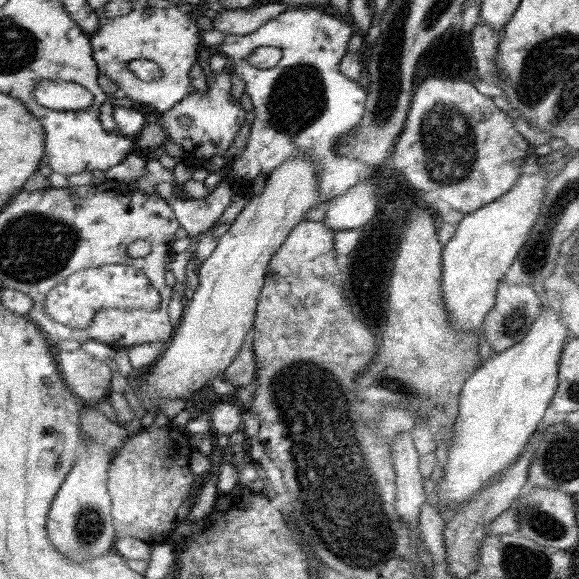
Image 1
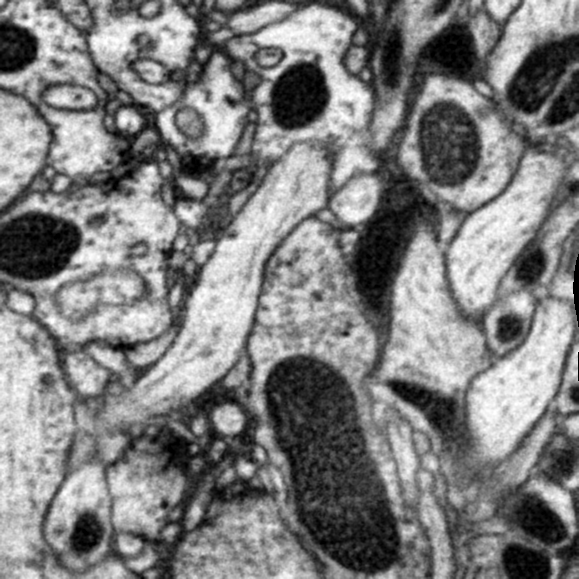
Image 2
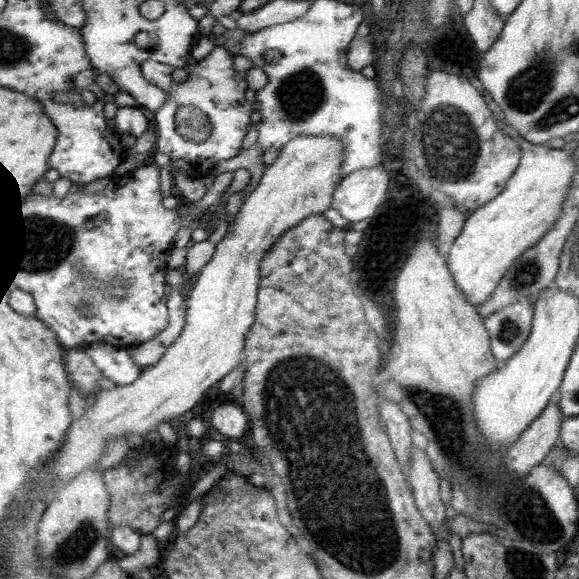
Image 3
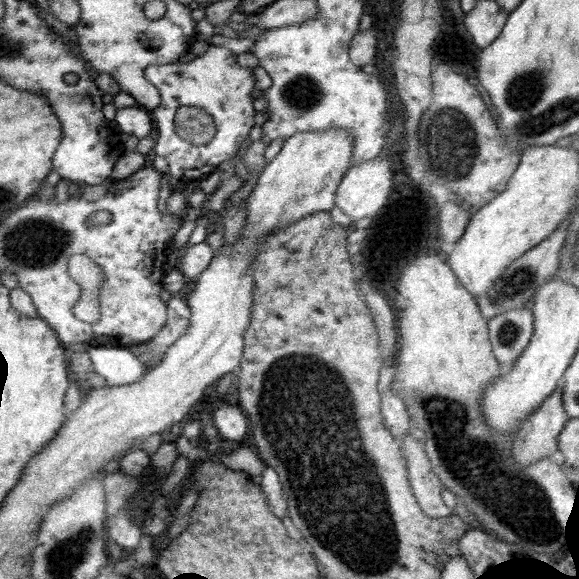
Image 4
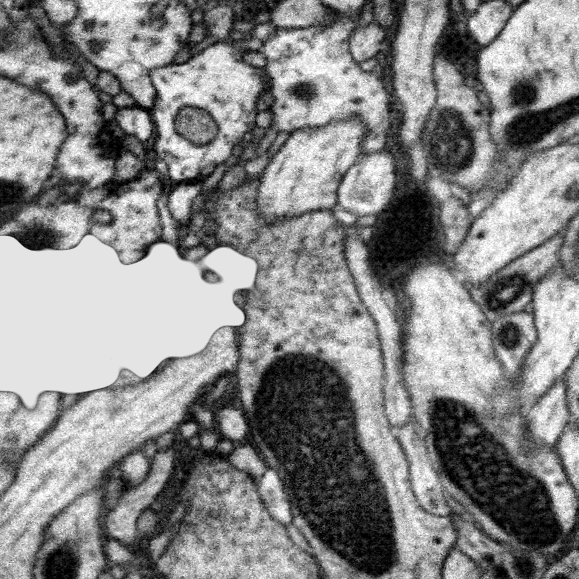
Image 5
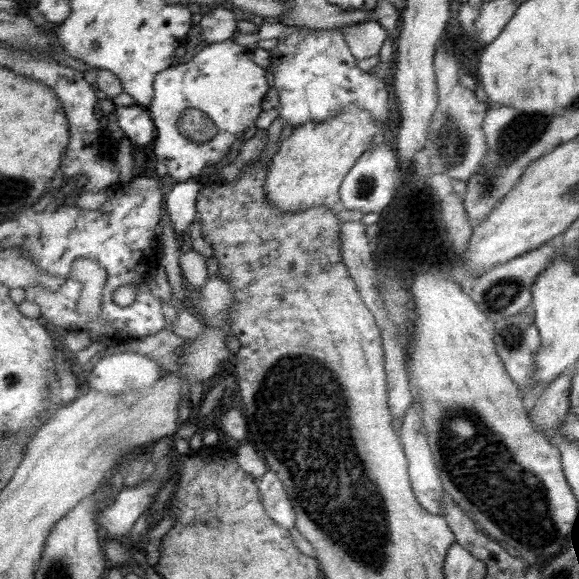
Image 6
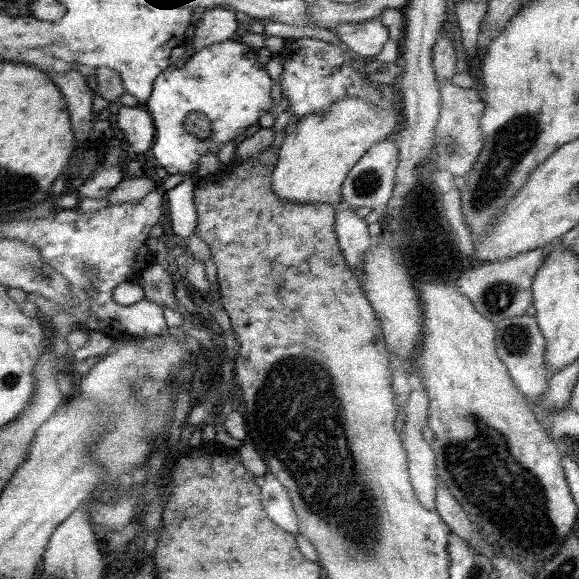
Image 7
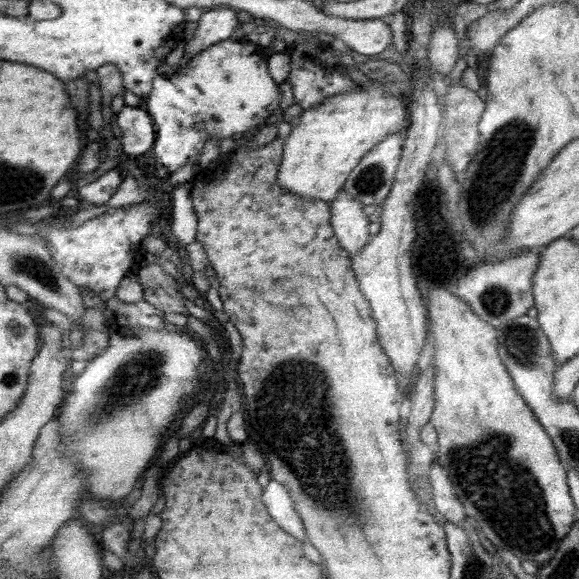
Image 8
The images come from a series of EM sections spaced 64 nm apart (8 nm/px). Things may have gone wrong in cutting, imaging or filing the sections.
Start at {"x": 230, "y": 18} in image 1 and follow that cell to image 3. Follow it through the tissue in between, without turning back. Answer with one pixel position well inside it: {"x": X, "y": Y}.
{"x": 280, "y": 10}

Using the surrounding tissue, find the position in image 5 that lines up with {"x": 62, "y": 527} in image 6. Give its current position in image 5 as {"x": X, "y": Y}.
{"x": 62, "y": 527}

